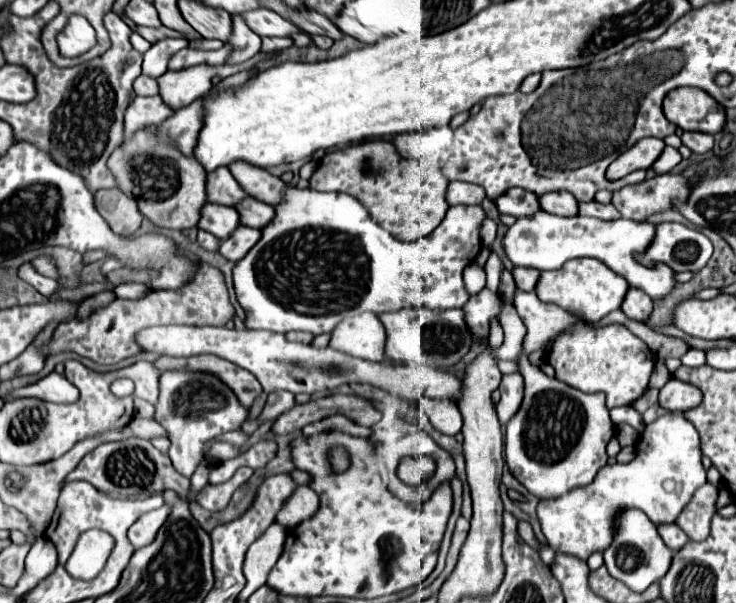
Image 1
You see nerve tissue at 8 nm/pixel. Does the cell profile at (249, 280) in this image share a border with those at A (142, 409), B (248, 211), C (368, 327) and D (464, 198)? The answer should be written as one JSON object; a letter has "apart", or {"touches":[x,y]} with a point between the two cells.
{"A":"apart","B":{"touches":[271,219]},"C":{"touches":[353,316]},"D":{"touches":[464,204]}}

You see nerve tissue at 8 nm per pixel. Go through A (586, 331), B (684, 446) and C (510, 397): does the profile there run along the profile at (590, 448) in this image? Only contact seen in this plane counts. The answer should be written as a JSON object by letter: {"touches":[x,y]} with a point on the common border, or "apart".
{"A":{"touches":[583,391]},"B":{"touches":[576,486]},"C":{"touches":[524,382]}}

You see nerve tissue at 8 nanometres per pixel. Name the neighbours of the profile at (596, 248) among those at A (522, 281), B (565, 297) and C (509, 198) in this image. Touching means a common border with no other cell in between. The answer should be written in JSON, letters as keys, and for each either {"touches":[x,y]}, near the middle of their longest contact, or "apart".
{"A":{"touches":[528,267]},"B":{"touches":[593,258]},"C":{"touches":[529,214]}}

